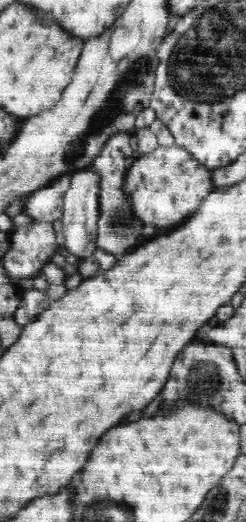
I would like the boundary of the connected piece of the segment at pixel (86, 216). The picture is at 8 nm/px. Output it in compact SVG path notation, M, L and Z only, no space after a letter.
M90 164L83 169L79 169L73 174L71 189L64 197L63 229L62 239L64 246L78 258L89 257L98 247L99 219L102 216L101 194L102 194L102 175L100 171Z

